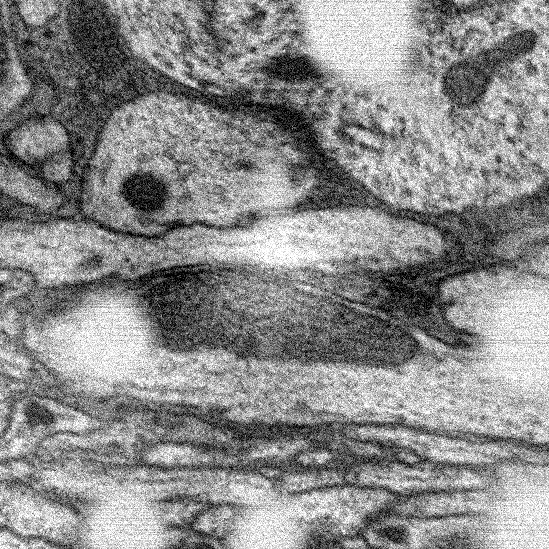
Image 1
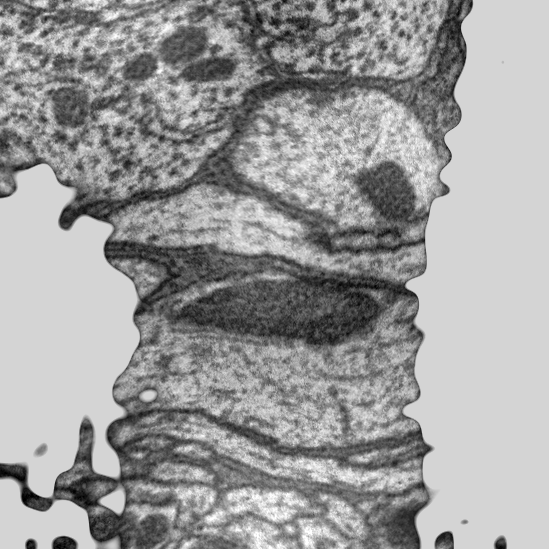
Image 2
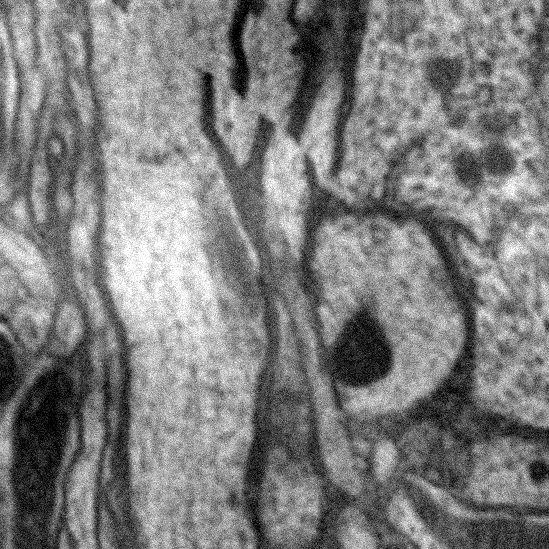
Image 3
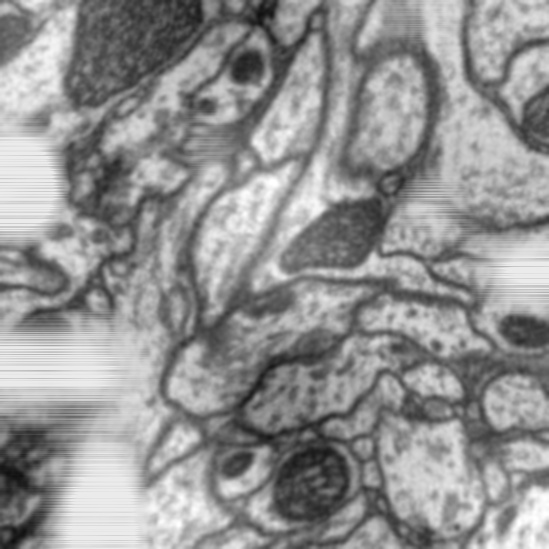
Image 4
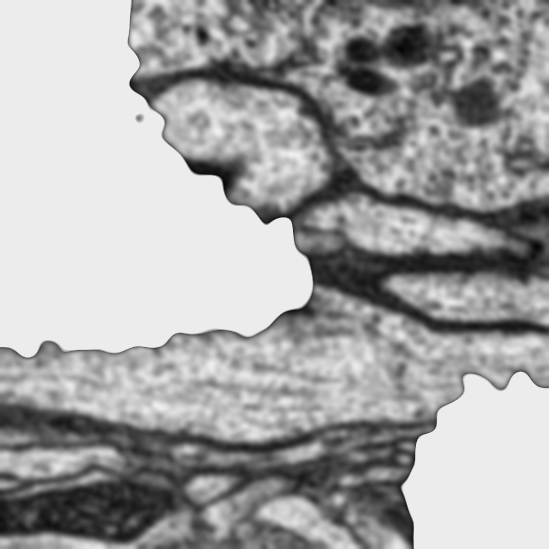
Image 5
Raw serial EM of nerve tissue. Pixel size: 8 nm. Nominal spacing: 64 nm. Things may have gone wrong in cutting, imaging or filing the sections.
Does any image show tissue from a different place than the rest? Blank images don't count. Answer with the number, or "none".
4

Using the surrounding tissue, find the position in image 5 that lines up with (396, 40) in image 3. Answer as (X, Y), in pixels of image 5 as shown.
(507, 162)

